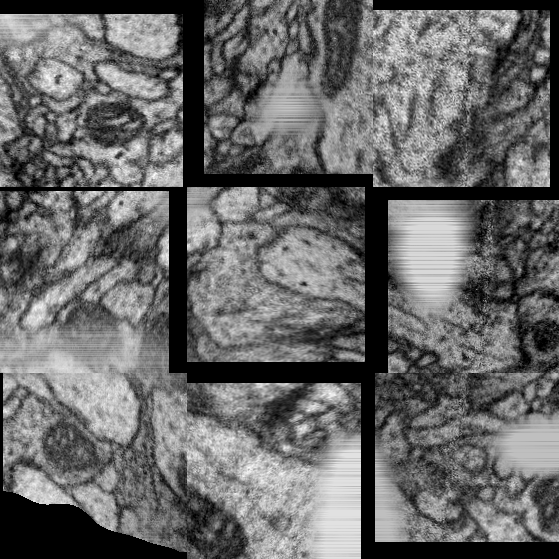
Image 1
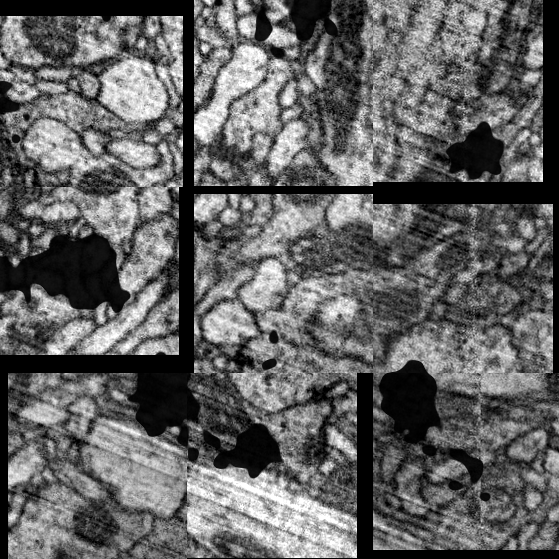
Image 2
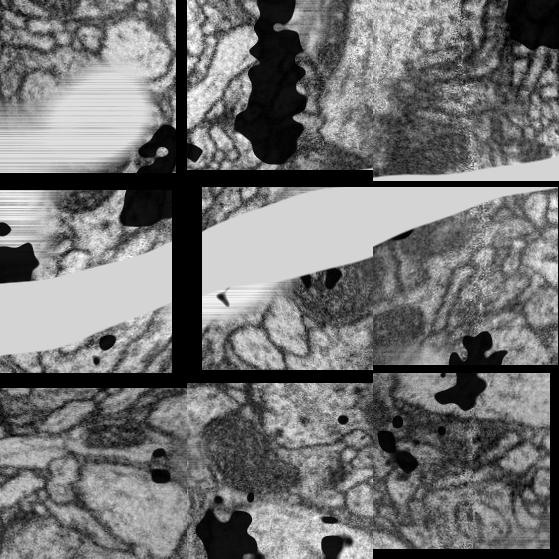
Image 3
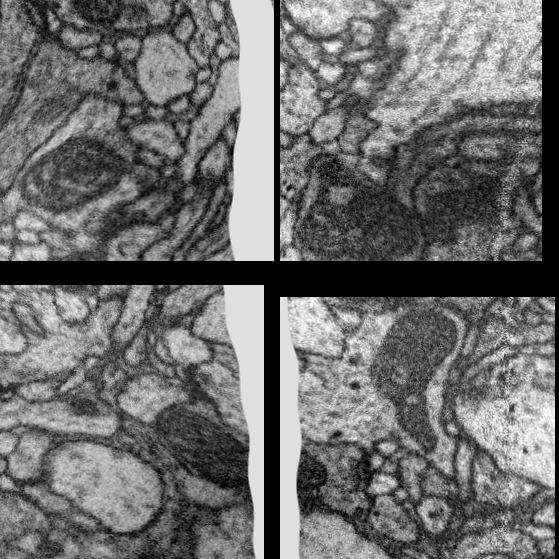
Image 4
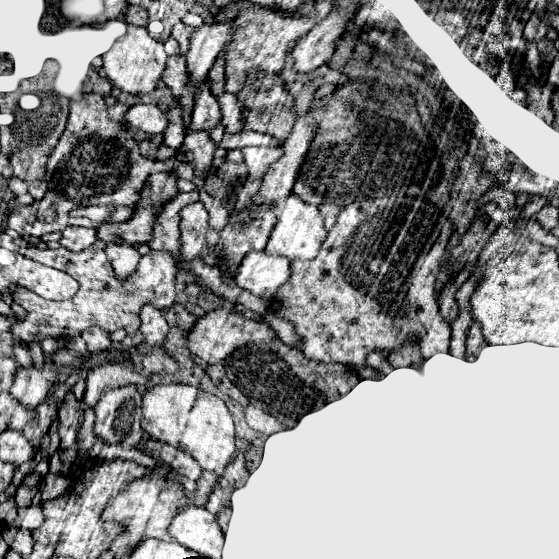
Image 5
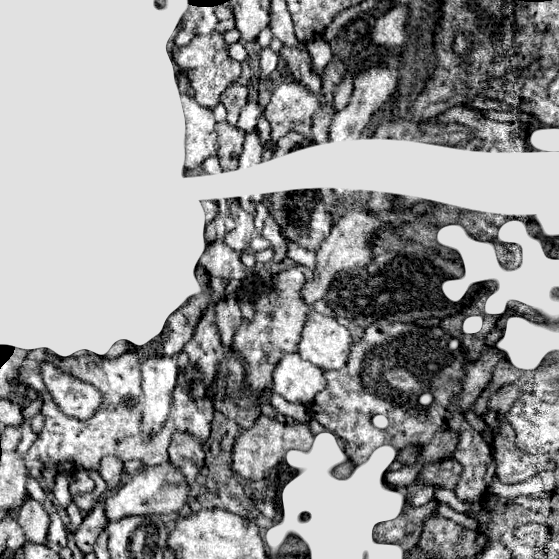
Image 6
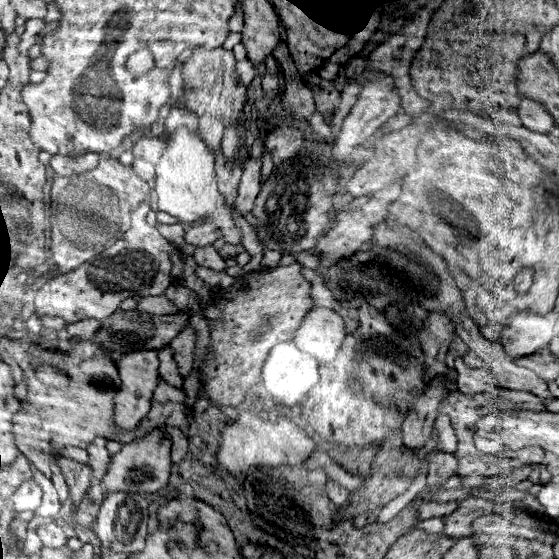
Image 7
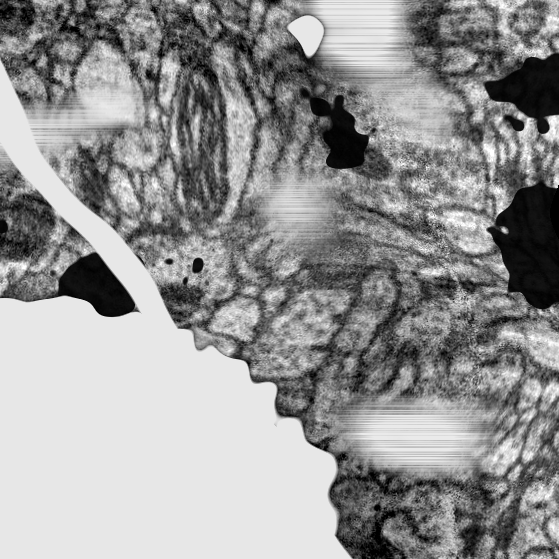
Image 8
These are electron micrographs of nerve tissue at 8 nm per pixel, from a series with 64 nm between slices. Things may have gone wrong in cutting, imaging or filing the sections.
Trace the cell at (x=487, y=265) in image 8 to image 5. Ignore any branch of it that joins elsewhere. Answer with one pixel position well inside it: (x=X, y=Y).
(x=549, y=217)

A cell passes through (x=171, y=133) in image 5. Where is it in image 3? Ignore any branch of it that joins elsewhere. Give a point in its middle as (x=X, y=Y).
(x=240, y=48)

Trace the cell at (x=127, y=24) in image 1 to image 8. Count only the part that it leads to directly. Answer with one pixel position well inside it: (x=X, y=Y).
(x=103, y=79)

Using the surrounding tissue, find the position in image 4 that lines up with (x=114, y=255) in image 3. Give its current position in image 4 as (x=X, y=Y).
(x=100, y=296)

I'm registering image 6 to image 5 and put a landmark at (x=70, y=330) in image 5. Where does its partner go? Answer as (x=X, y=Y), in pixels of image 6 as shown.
(x=86, y=455)

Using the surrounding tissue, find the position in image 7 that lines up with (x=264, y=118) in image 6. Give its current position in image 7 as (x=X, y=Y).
(x=261, y=154)

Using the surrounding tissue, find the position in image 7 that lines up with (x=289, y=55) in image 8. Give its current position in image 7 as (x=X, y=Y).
(x=383, y=122)

